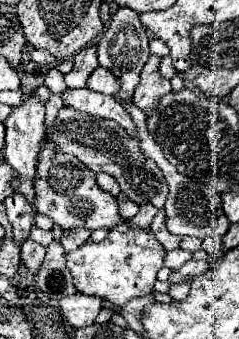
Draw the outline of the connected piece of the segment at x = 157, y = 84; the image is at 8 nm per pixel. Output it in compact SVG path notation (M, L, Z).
M157 55L149 57L149 61L141 71L141 81L133 93L133 103L139 105L145 115L149 115L151 111L157 111L159 99L171 93L171 83L159 75L159 63L161 63L161 57Z

